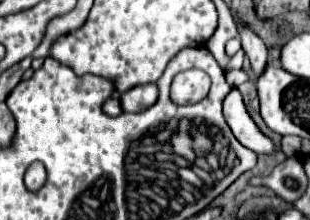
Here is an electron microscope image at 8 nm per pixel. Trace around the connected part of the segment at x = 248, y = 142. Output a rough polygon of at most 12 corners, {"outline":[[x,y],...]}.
{"outline":[[239,89],[225,97],[223,115],[241,145],[273,153],[275,143],[247,113]]}

